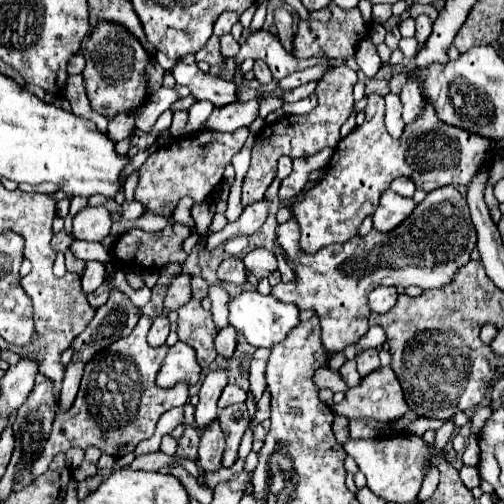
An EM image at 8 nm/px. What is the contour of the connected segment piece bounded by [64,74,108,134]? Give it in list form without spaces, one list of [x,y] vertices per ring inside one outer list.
[[[70,76],[66,80],[66,86],[64,86],[64,96],[68,98],[68,102],[72,104],[72,112],[76,116],[82,116],[82,118],[90,118],[96,128],[106,134],[106,126],[108,126],[108,120],[100,114],[96,114],[90,106],[88,106],[88,98],[86,98],[86,92],[84,92],[84,82],[82,82],[82,76]]]

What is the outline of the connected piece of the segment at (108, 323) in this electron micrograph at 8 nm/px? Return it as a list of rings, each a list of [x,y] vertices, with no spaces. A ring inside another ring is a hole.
[[[110,288],[108,302],[96,310],[92,322],[72,342],[72,360],[92,360],[100,350],[104,350],[104,346],[128,336],[134,330],[138,318],[140,310],[132,304],[132,300],[118,288]]]

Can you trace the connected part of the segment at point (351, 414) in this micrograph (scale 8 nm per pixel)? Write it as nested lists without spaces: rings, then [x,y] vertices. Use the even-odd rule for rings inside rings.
[[[386,366],[368,374],[358,386],[350,388],[346,392],[346,398],[340,404],[334,404],[332,410],[346,418],[360,418],[360,420],[372,418],[378,422],[396,422],[408,412],[408,404],[404,402],[404,394],[402,394],[400,382],[396,380],[396,374],[390,370],[390,366]]]

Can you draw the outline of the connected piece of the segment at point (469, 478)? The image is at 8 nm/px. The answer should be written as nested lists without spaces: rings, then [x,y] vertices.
[[[462,466],[462,468],[460,468],[460,478],[462,478],[462,482],[464,482],[464,486],[466,486],[468,490],[480,486],[480,478],[478,478],[478,470],[476,470],[476,468]]]

